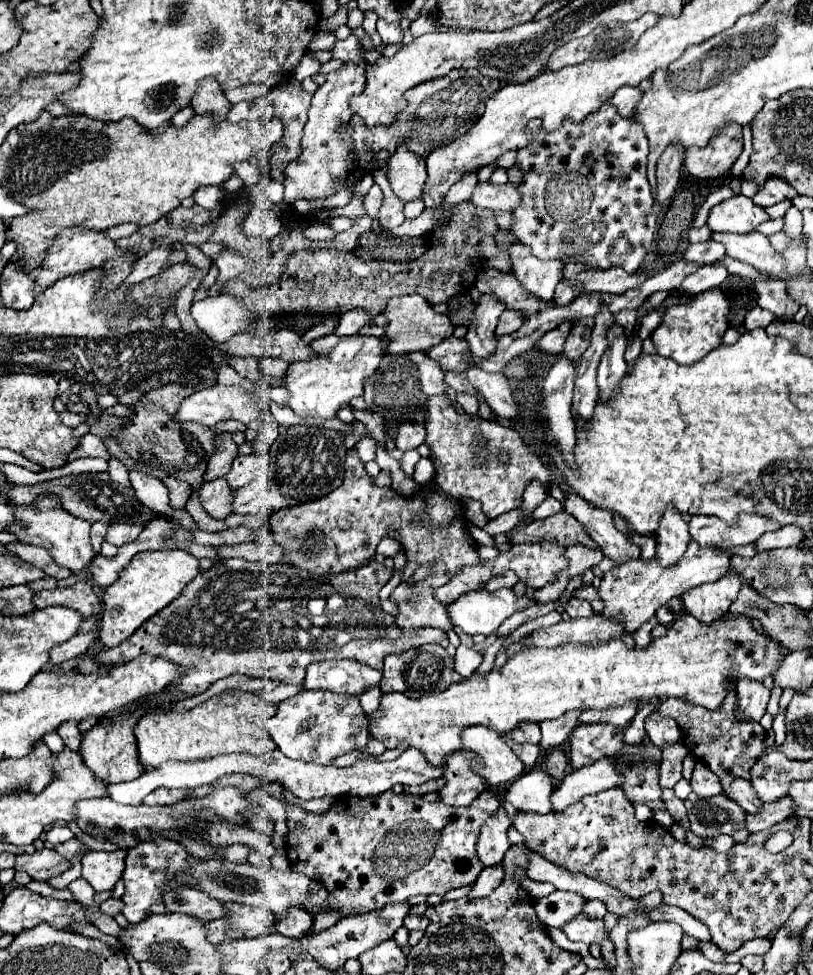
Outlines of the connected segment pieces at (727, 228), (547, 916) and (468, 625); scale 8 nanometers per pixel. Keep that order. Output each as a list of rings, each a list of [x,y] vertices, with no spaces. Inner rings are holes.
[[[733,196],[709,212],[707,226],[711,232],[751,232],[769,216],[745,196]]]
[[[555,890],[553,894],[535,900],[535,912],[539,920],[549,928],[563,928],[563,924],[575,920],[581,914],[587,900],[575,892],[561,892]]]
[[[497,590],[497,592],[467,592],[459,596],[449,606],[449,616],[453,626],[459,626],[465,634],[493,634],[499,624],[515,612],[535,606],[535,600],[527,596],[515,596],[513,590]]]

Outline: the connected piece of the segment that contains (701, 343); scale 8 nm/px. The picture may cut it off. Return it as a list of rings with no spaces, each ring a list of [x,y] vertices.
[[[711,288],[699,296],[695,296],[689,304],[671,306],[661,316],[661,324],[651,332],[653,346],[657,348],[659,356],[673,358],[677,364],[695,364],[707,352],[715,350],[721,344],[721,336],[727,330],[727,312],[729,312],[729,300],[719,288]]]

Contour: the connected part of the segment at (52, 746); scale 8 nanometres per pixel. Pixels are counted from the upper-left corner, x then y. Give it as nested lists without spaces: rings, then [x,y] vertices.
[[[57,732],[43,736],[43,742],[49,746],[49,750],[51,750],[53,754],[59,754],[59,752],[63,752],[63,748],[65,748],[65,744],[63,744],[63,740],[61,740],[61,736],[59,736]]]

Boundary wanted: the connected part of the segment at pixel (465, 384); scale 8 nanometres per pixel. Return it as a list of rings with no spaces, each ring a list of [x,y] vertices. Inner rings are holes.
[[[447,372],[447,374],[445,374],[445,382],[447,382],[457,394],[461,394],[461,392],[475,394],[475,388],[469,384],[469,380],[467,380],[465,374],[453,374],[453,372]]]

